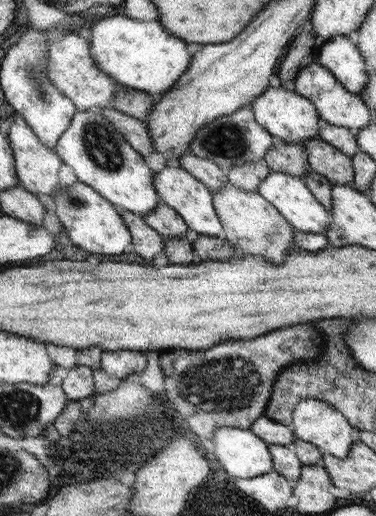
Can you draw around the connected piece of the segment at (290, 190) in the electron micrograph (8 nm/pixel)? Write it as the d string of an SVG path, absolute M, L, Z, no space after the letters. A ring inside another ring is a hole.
M273 171L259 184L257 192L277 208L277 211L292 224L295 231L313 234L325 234L329 231L333 222L332 212L312 194L312 191L309 191L302 178Z

